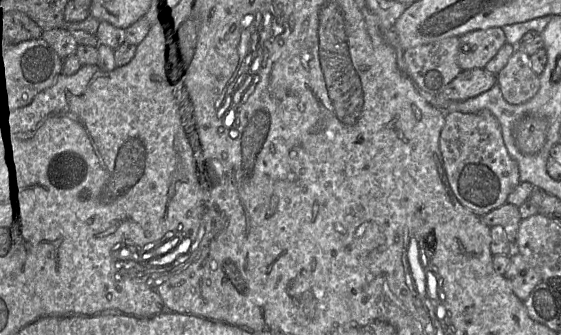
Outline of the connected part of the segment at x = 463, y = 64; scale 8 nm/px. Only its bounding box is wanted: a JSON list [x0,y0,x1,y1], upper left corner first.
[457,27,506,70]

